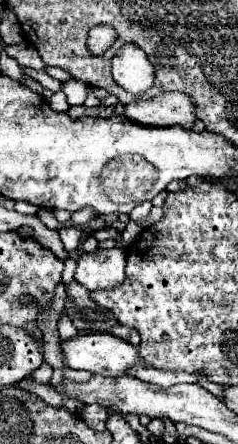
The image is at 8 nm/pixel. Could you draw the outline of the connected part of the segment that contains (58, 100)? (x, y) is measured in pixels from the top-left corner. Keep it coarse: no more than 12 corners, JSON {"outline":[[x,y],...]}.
{"outline":[[62,91],[54,93],[48,105],[58,111],[68,111],[68,101]]}

